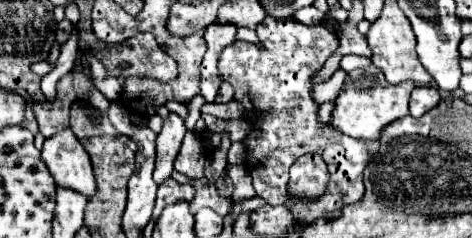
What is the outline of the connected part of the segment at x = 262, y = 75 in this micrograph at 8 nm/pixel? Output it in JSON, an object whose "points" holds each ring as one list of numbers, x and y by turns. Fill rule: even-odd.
{"points":[[267,16,257,24,257,44,251,42,233,42,221,52,217,68,221,70,221,80,229,82,235,88,235,100,243,104,243,120,249,122,251,132,241,142,245,144,245,168,253,178,253,188,257,196,261,196,269,206,277,206,285,202,289,168,303,154,319,154,325,158,329,166,329,186,317,204,317,212,313,206,305,210,305,222,317,220,321,214,329,210,337,210,337,206,359,202,365,190,363,170,369,160,379,152,375,142,367,142,363,138,349,138,339,130,327,128,319,122,319,104,311,98,313,90,313,74,317,74,329,56,339,48,337,32,325,24,307,26,293,18,277,20]]}

